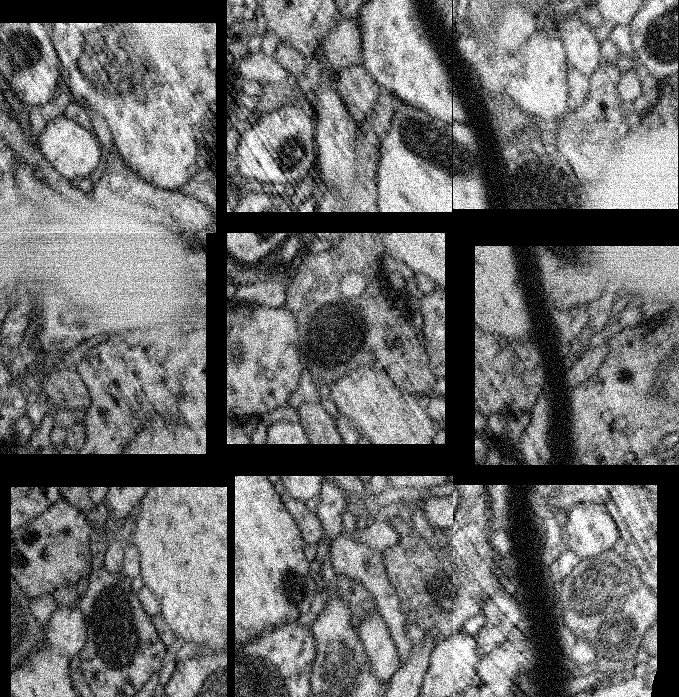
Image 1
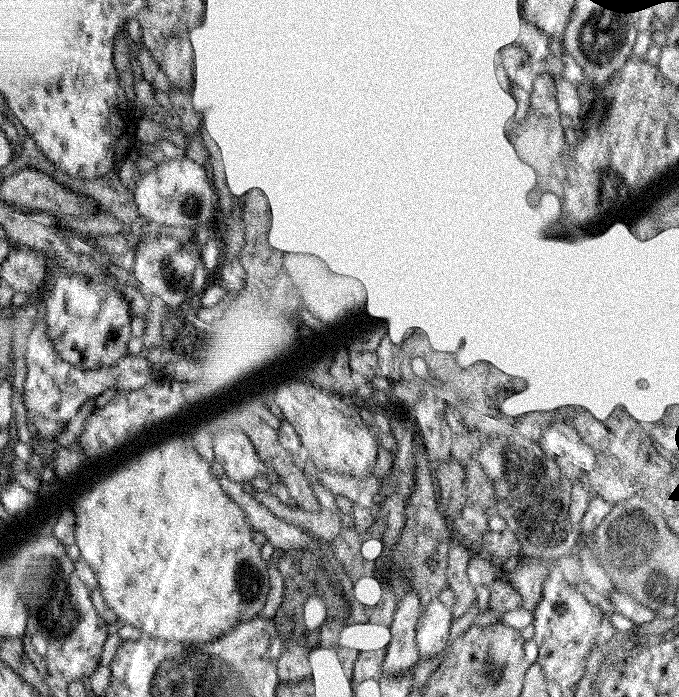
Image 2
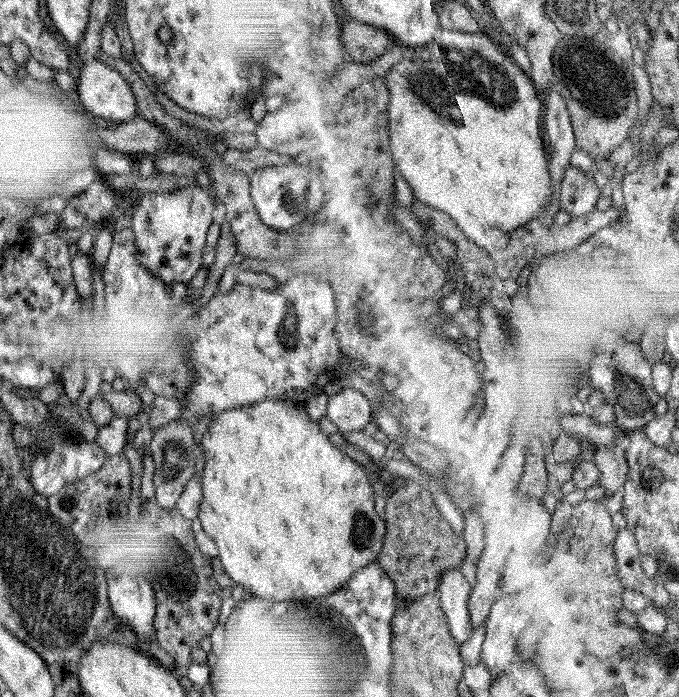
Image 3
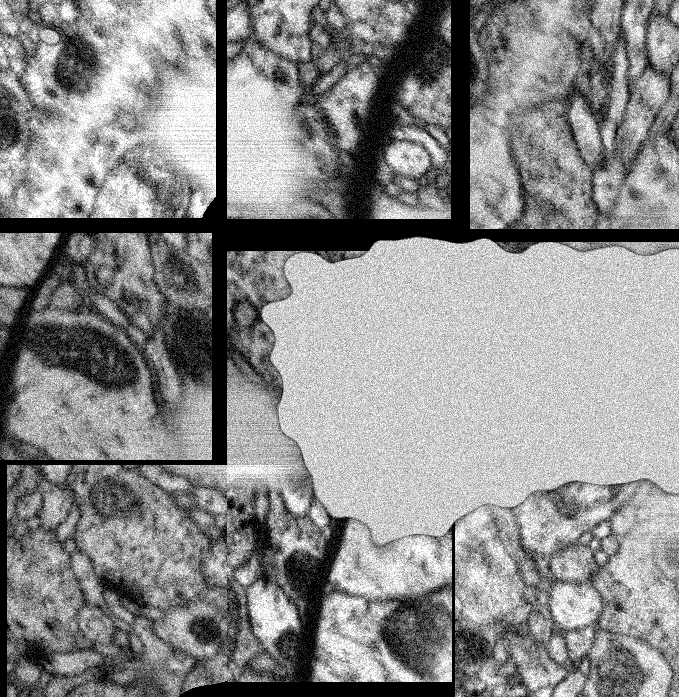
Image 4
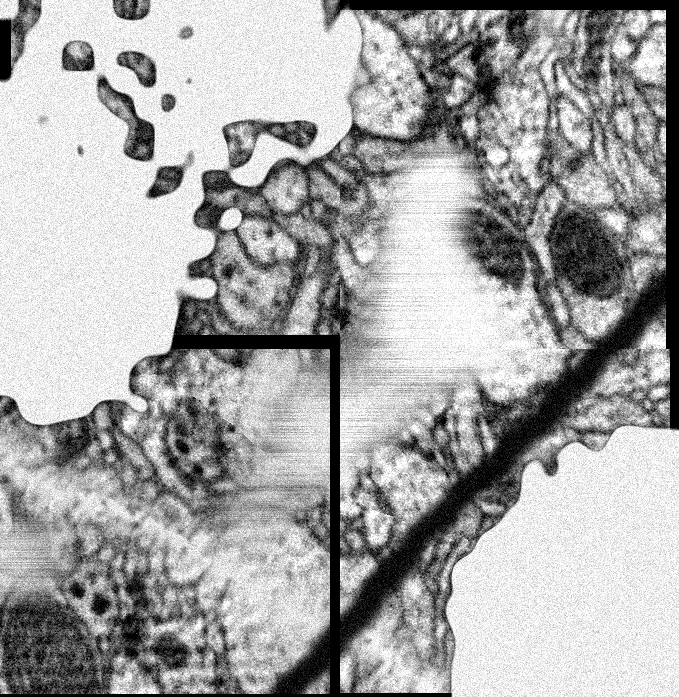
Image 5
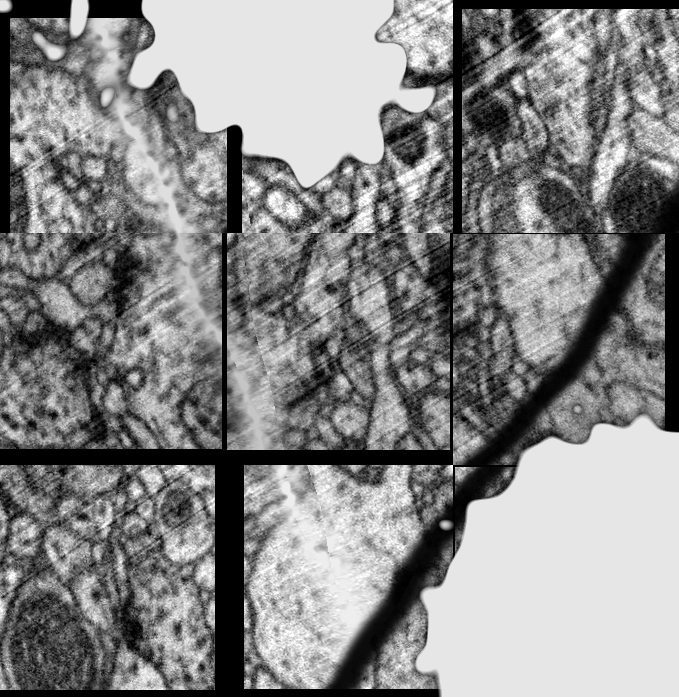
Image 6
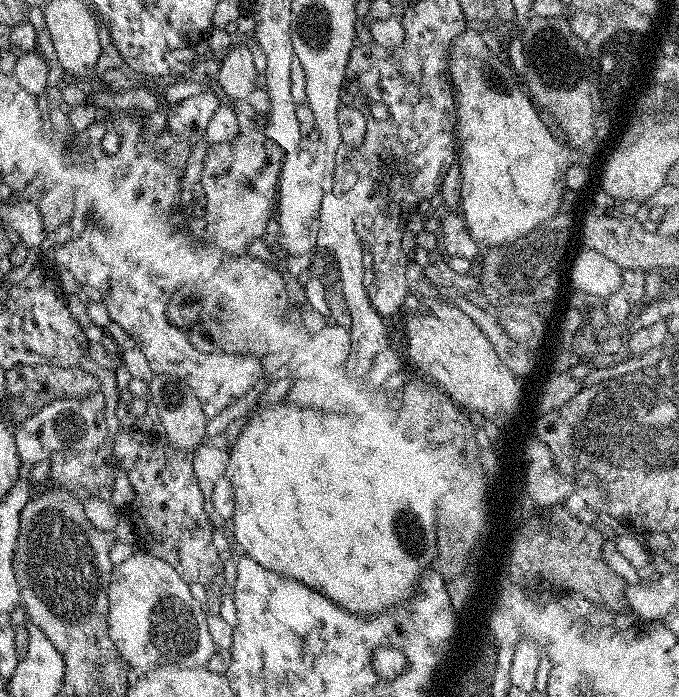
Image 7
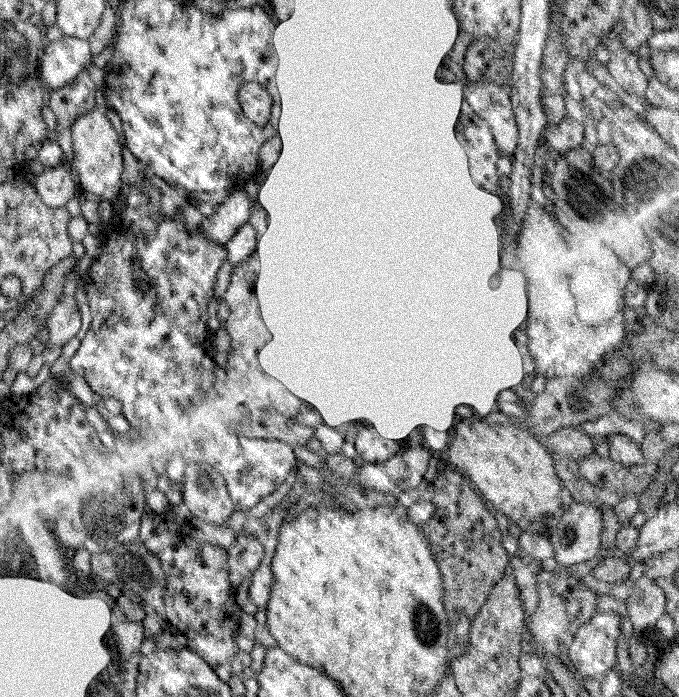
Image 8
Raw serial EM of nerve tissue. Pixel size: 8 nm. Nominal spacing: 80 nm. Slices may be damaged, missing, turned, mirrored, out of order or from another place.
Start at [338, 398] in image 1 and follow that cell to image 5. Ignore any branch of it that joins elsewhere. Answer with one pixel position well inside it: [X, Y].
[424, 501]

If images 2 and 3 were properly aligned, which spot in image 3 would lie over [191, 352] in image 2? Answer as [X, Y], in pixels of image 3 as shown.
[264, 255]

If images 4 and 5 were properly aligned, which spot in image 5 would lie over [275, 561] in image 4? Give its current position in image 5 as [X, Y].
[142, 635]

